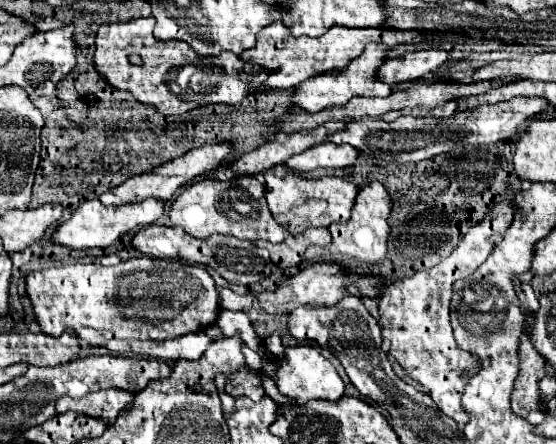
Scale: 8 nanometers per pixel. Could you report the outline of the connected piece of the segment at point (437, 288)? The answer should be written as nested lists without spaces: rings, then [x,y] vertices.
[[[498,201],[492,211],[476,225],[470,227],[468,235],[460,241],[456,251],[440,261],[432,269],[418,271],[414,277],[404,277],[400,281],[394,281],[386,287],[386,291],[380,297],[380,311],[378,311],[378,323],[382,327],[382,339],[388,341],[388,353],[404,367],[404,371],[412,377],[412,381],[426,387],[432,395],[432,401],[436,407],[452,417],[458,425],[466,425],[470,419],[460,405],[460,399],[464,395],[464,379],[462,373],[468,373],[470,377],[480,371],[480,359],[470,353],[458,349],[452,327],[448,321],[450,311],[450,299],[452,299],[452,285],[458,279],[470,277],[488,257],[492,251],[492,245],[488,243],[488,237],[492,233],[504,233],[508,225],[512,223],[514,205],[506,205]]]

